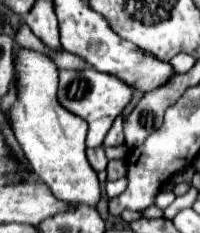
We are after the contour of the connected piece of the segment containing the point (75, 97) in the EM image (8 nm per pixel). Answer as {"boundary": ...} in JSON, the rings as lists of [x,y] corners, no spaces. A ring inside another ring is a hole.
{"boundary":[[[92,66],[84,68],[84,70],[60,70],[60,88],[58,88],[58,102],[70,110],[72,114],[84,118],[88,122],[88,138],[86,138],[86,146],[96,148],[102,146],[104,136],[108,134],[108,130],[112,128],[114,120],[122,114],[124,106],[130,102],[132,98],[132,88],[122,82],[120,78],[106,74],[106,72],[98,72]]]}

